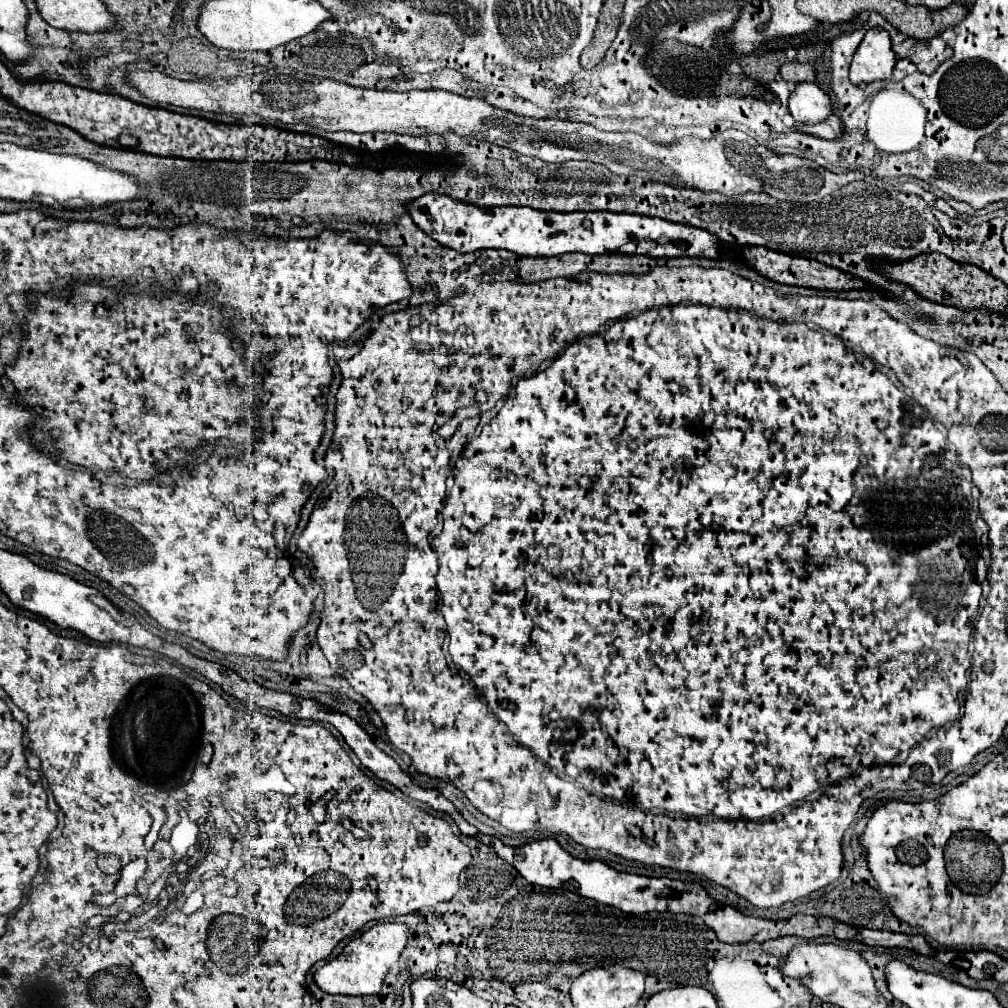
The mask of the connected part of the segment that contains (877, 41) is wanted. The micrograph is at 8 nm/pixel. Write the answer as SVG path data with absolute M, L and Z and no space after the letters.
M873 27L865 33L861 45L853 55L849 79L855 85L889 79L895 63L897 63L897 57L891 49L889 33L881 27Z

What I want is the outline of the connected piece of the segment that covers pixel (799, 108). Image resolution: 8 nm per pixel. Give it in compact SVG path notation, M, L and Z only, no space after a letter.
M803 81L795 85L795 91L789 97L789 113L799 123L821 123L833 109L825 91L815 83Z

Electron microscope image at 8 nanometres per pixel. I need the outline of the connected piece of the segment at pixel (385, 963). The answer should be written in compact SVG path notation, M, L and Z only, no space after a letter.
M381 923L367 929L361 937L347 943L343 953L315 971L315 983L325 993L333 995L375 995L381 991L389 967L399 959L407 945L409 929L405 923Z

